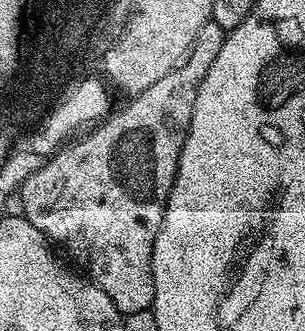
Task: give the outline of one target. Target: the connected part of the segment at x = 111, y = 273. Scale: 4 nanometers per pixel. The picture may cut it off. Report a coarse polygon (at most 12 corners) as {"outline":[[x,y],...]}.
{"outline":[[227,29],[22,183],[21,215],[123,314]]}

